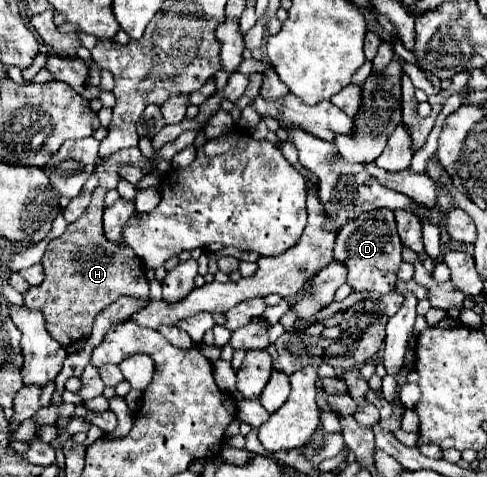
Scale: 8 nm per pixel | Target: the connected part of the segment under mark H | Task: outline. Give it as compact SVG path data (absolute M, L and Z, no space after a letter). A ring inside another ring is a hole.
M138 148L118 150L112 158L100 158L95 171L98 186L92 192L92 200L84 214L68 224L66 232L52 240L44 252L42 266L46 278L40 286L24 292L24 304L28 308L36 308L46 318L46 330L50 336L62 346L70 346L82 338L88 338L92 332L94 318L120 296L132 296L140 300L148 300L148 280L146 270L140 258L132 254L128 246L116 246L108 242L102 230L102 212L104 212L104 194L118 185L118 164L142 164L142 152Z

